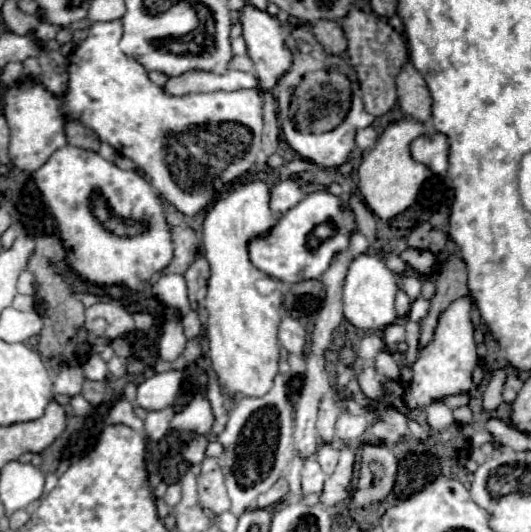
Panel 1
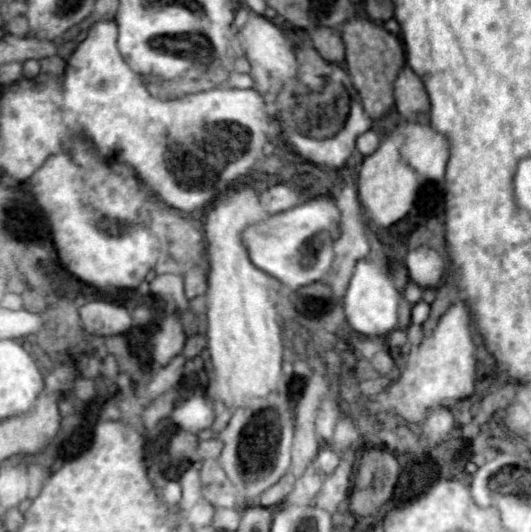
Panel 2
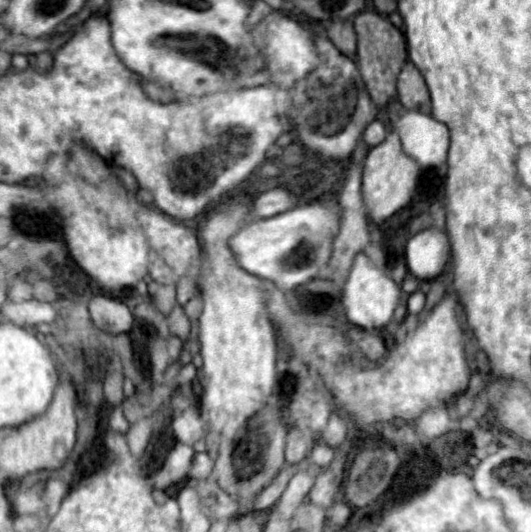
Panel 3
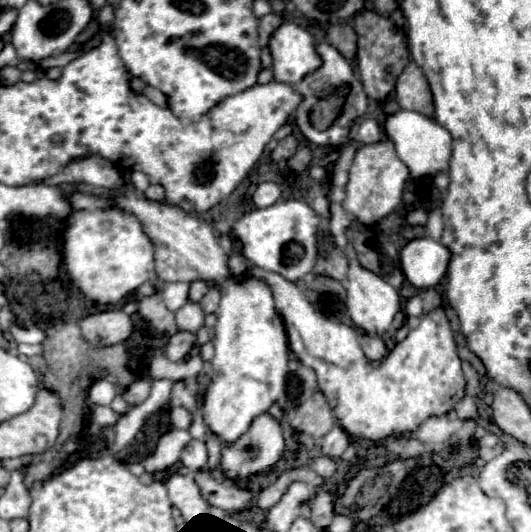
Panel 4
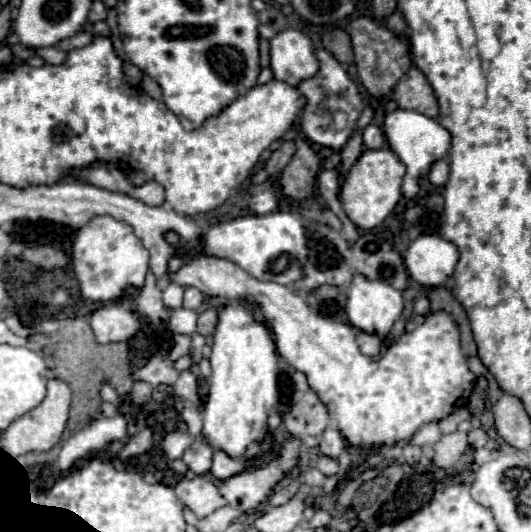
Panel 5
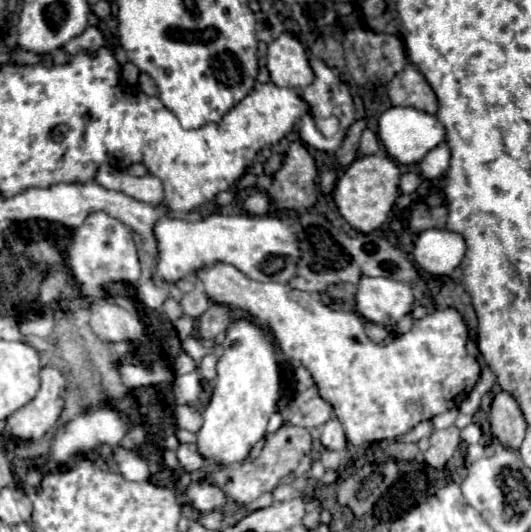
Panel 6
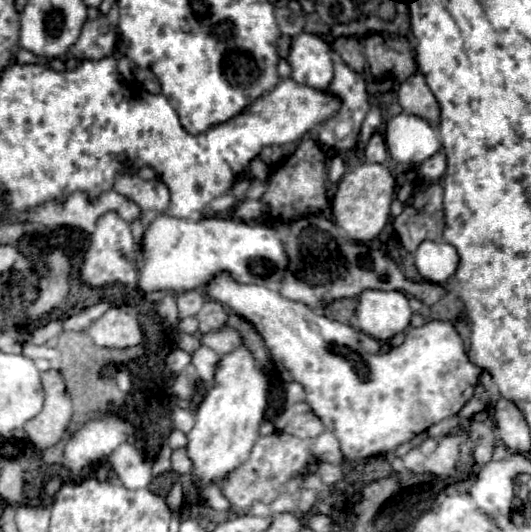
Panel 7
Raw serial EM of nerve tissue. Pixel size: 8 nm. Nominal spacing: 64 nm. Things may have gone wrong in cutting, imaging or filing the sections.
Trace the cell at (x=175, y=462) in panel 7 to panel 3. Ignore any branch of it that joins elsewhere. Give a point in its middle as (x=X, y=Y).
(x=202, y=466)

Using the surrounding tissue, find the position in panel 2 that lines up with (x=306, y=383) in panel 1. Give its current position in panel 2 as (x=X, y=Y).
(x=308, y=384)

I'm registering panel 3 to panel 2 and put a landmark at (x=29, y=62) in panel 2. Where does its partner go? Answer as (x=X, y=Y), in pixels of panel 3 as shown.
(x=16, y=58)

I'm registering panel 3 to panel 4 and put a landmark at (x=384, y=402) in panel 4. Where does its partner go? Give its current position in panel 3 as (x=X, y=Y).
(x=380, y=395)

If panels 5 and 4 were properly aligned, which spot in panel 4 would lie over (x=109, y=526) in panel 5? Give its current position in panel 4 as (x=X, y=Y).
(x=101, y=524)

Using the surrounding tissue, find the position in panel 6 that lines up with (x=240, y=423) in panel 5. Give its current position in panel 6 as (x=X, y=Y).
(x=242, y=421)

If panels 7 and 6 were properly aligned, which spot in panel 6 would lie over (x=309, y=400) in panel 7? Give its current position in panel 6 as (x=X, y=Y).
(x=316, y=387)

